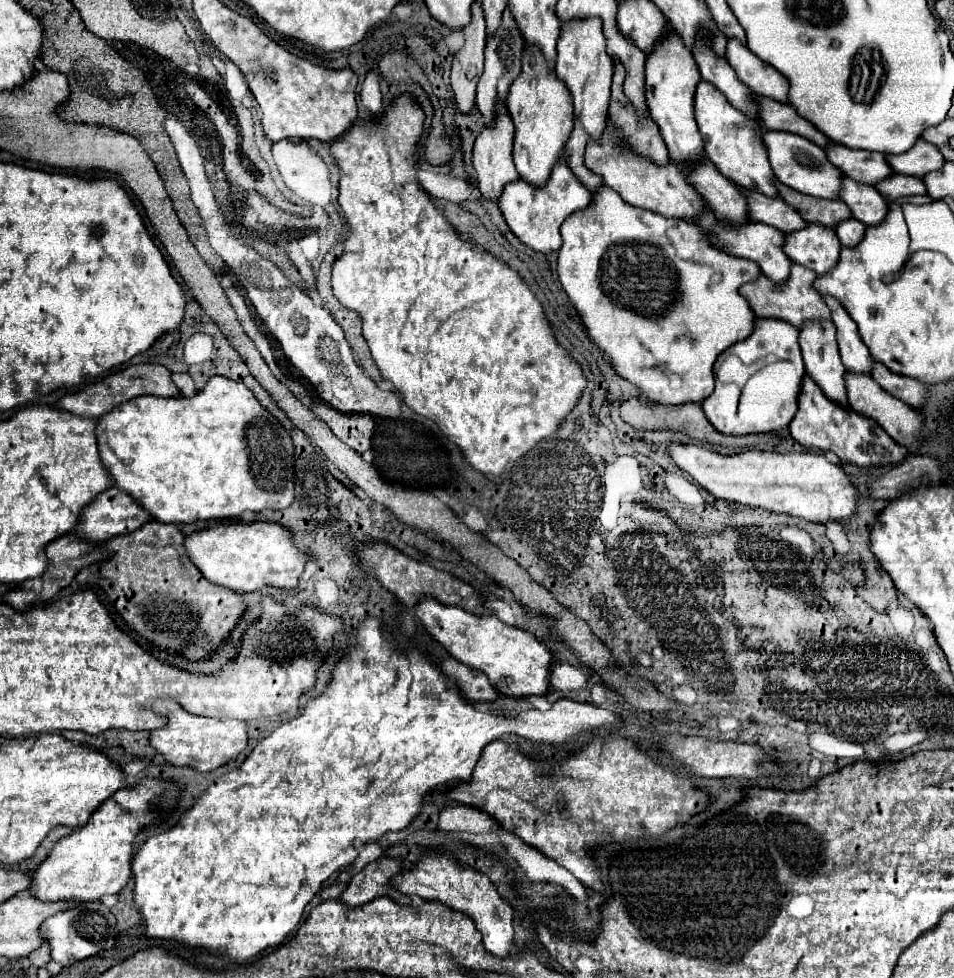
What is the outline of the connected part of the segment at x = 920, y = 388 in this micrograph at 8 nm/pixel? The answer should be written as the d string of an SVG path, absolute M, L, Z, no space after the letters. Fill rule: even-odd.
M874 363L872 377L874 377L874 381L878 381L878 385L884 391L888 391L890 395L898 397L900 401L904 401L906 405L910 405L914 409L920 409L922 401L926 401L926 385L922 385L916 379L900 377L880 363Z

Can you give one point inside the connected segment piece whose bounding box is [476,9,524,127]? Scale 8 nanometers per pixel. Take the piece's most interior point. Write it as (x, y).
(504, 51)

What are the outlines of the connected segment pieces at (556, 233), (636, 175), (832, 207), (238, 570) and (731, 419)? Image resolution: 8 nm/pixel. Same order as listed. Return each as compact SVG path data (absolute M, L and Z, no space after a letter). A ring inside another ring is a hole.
M560 159L544 187L532 187L524 183L522 179L510 183L504 187L504 193L500 197L500 209L502 215L512 229L512 233L532 251L536 253L552 253L560 251L562 237L560 237L560 225L566 217L572 213L578 213L580 209L586 209L592 203L592 195L588 189L582 189L582 183L574 179L574 173L570 173L568 165Z
M610 125L606 127L602 141L590 141L590 145L586 147L586 165L594 173L602 175L606 187L614 189L626 203L634 207L648 209L664 217L680 217L686 221L696 221L704 213L702 195L688 183L686 175L674 163L658 167L652 161L634 157L634 153L626 151L612 135Z
M776 181L780 197L794 205L794 209L798 209L798 213L804 217L804 221L808 223L818 223L822 227L836 227L838 223L852 219L850 209L844 201L822 201L818 197L806 197L804 193L798 193L794 189L790 189L788 185L782 185L780 181Z
M252 521L252 523L218 523L204 527L200 531L194 531L184 539L184 549L190 561L198 567L198 571L212 583L222 585L226 589L232 589L236 593L248 593L248 591L258 591L264 585L274 585L274 587L296 587L298 579L304 571L306 565L306 555L302 555L294 543L292 535L286 527L278 523L264 523L264 521Z
M716 379L716 387L712 395L702 401L702 409L710 423L720 431L728 435L746 435L738 433L736 429L736 411L738 411L738 399L740 399L740 387L734 383L722 383Z

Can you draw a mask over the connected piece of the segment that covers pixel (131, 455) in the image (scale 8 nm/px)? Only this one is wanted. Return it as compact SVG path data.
M210 377L206 387L198 391L194 397L156 397L156 395L142 395L138 399L124 401L122 405L114 407L106 417L96 421L96 439L102 465L106 473L112 477L112 485L124 493L128 493L152 519L162 523L194 523L194 521L208 521L208 519L230 519L240 517L244 511L260 513L264 509L286 509L294 499L294 445L286 429L272 417L252 395L252 391L236 381L226 377Z

